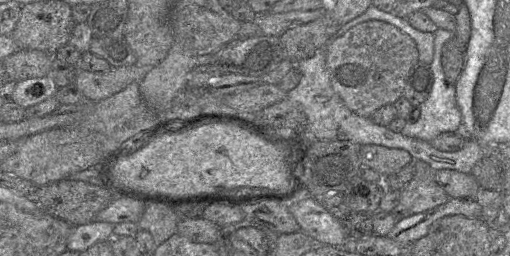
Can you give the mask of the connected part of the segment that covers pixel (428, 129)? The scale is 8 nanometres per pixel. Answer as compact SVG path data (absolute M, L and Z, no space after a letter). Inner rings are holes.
M438 28L434 32L434 57L430 64L434 81L428 98L419 106L420 117L415 122L407 122L401 134L407 137L417 138L427 142L432 141L438 135L462 130L461 113L456 101L456 87L447 82L441 64L443 45L453 36L454 32Z

